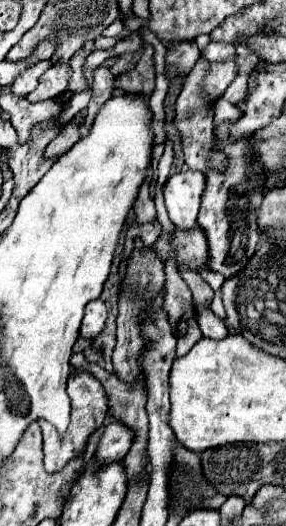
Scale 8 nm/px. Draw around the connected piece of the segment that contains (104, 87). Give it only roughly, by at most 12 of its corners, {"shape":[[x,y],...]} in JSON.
{"shape":[[101,65],[93,73],[85,125],[91,127],[111,97],[113,73]]}

